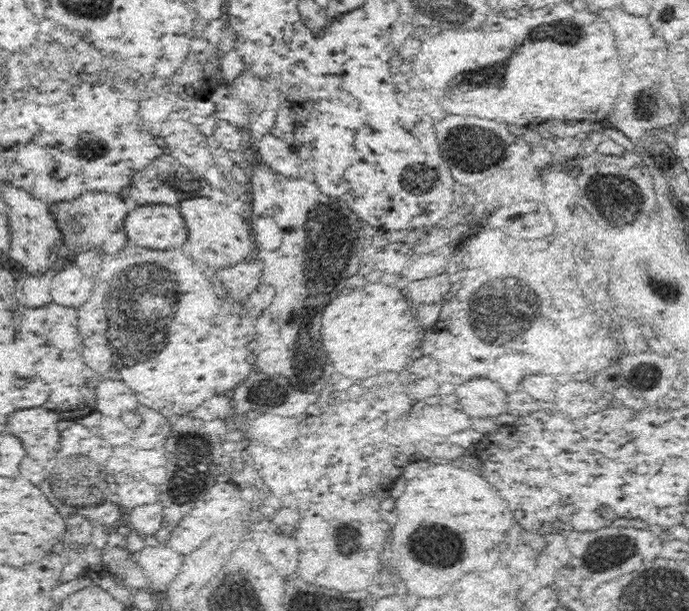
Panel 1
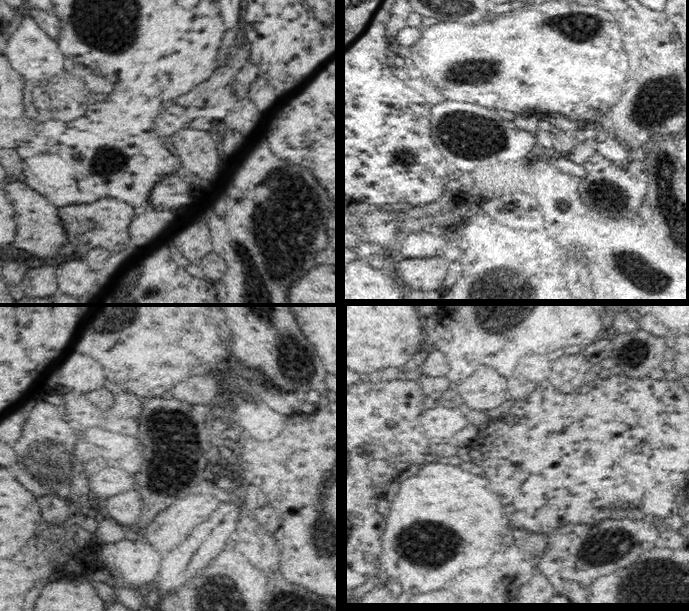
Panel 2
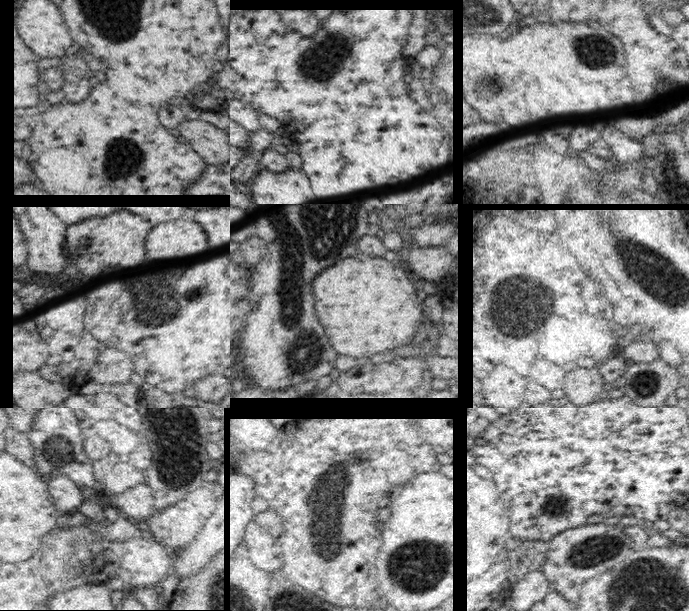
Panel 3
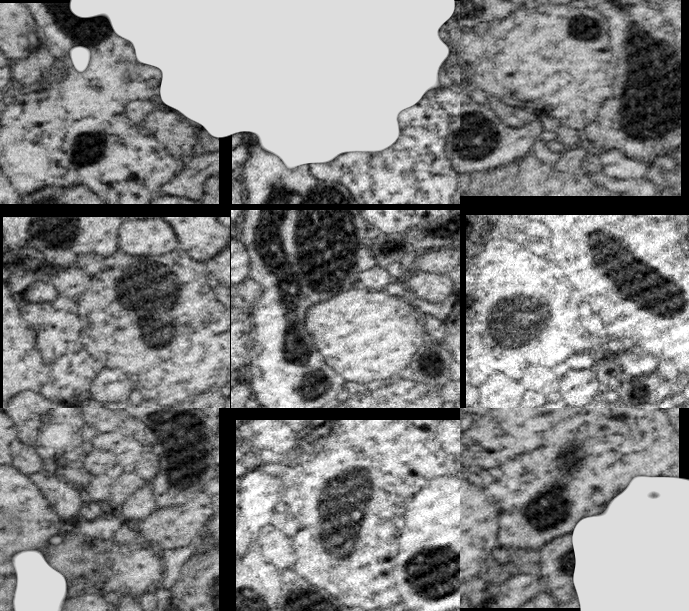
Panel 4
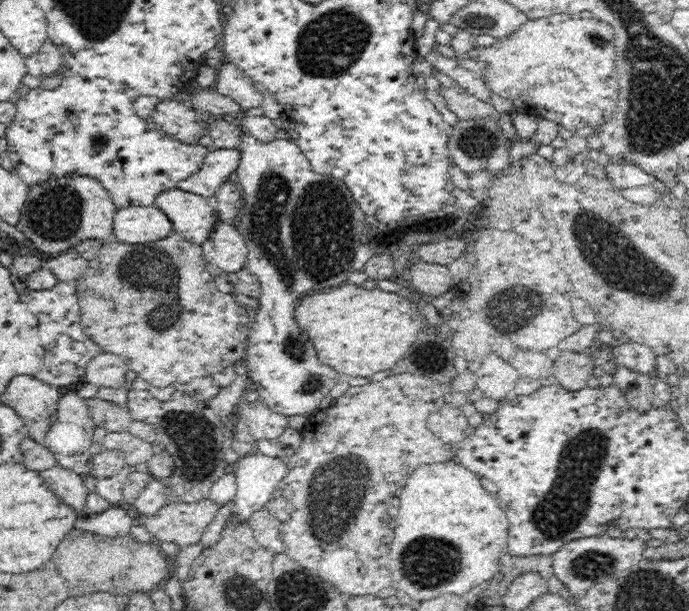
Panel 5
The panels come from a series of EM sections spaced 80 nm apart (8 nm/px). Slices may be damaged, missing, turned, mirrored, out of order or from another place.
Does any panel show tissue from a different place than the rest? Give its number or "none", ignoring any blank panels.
none

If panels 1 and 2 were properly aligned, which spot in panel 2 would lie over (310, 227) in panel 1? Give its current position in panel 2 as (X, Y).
(261, 196)

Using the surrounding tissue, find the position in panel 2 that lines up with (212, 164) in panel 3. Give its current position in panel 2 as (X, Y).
(194, 169)

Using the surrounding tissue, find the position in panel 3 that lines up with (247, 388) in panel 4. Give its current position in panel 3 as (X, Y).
(235, 362)

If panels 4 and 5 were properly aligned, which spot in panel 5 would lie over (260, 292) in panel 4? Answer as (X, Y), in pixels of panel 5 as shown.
(259, 286)

